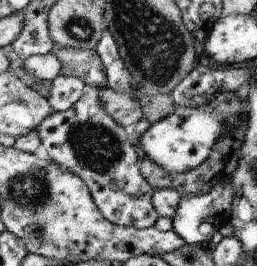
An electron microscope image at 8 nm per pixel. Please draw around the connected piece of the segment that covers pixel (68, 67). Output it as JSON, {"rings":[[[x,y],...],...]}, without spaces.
{"rings":[[[57,45],[51,53],[61,62],[61,74],[78,77],[90,86],[103,89],[108,87],[108,76],[96,50]]]}

